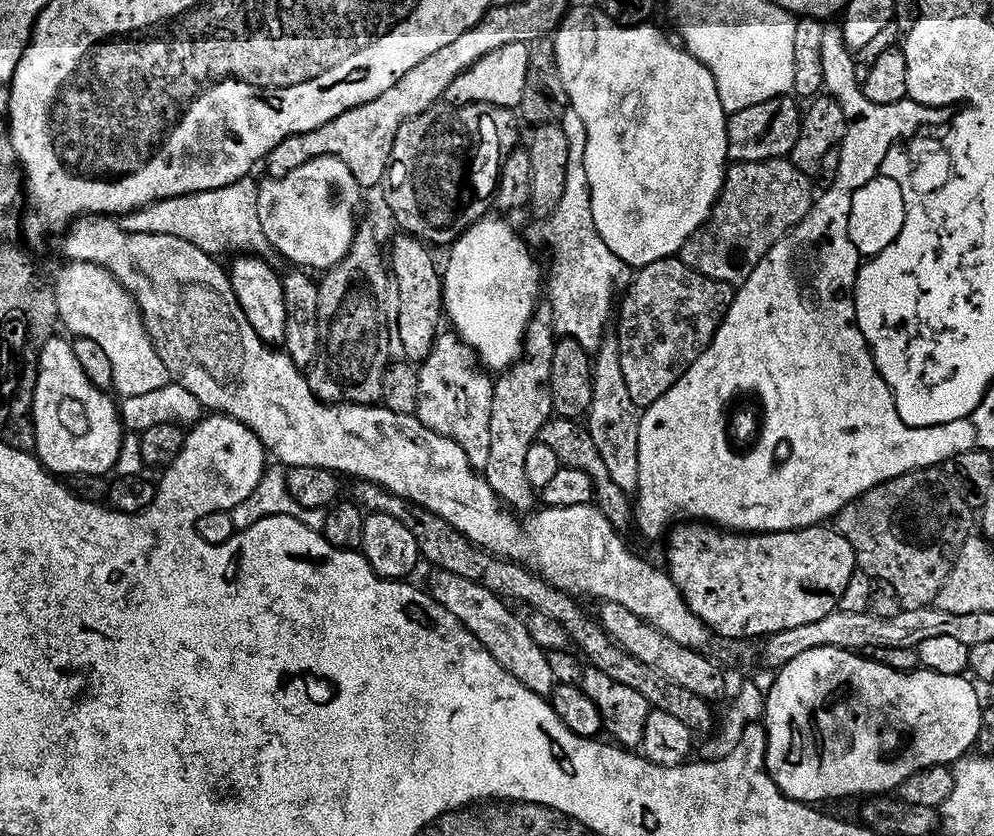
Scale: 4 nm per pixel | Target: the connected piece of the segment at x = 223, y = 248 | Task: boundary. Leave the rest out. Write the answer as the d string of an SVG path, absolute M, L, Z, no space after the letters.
M245 178L213 192L196 192L192 196L163 200L138 212L125 215L122 227L127 233L141 232L182 238L213 258L219 257L221 255L219 252L264 254L264 251L269 251L270 245L258 218L257 187L255 179Z

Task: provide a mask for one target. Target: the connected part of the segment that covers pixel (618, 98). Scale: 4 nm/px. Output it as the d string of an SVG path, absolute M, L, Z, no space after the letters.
M573 7L564 17L560 27L554 33L556 41L556 65L560 75L560 88L568 95L571 111L582 118L588 135L586 146L586 178L590 178L590 194L592 195L592 209L594 210L594 226L610 246L612 253L629 269L639 270L650 266L654 262L662 262L679 257L680 252L686 246L686 242L692 239L709 223L712 210L720 199L720 191L724 188L726 169L729 167L728 158L728 118L729 113L724 111L722 98L718 94L716 79L710 70L702 62L698 62L683 47L671 44L666 37L660 36L660 32L653 26L641 26L638 28L621 28L616 21L611 20L603 12L595 7Z

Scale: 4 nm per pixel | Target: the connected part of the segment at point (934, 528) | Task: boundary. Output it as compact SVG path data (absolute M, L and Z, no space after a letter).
M939 467L924 468L879 484L853 504L846 505L834 520L835 531L841 532L846 542L854 546L859 571L881 585L889 584L888 588L900 601L901 609L906 611L929 607L935 601L938 590L942 590L952 572L956 553L966 536L966 532L960 529L960 496L940 472L943 471Z

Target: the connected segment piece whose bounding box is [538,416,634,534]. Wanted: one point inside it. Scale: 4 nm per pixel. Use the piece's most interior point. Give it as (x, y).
(570, 440)

